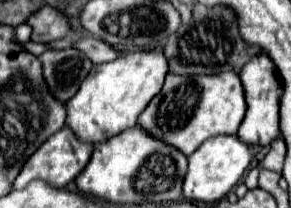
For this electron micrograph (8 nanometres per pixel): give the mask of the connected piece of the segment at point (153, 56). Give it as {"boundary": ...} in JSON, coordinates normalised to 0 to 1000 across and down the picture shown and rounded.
{"boundary":[[[536,240],[440,250],[385,298],[323,308],[309,375],[296,375],[254,471],[227,490],[227,596],[275,683],[330,692],[405,654],[412,635],[467,606],[481,538],[550,442],[570,346],[570,279]]]}

